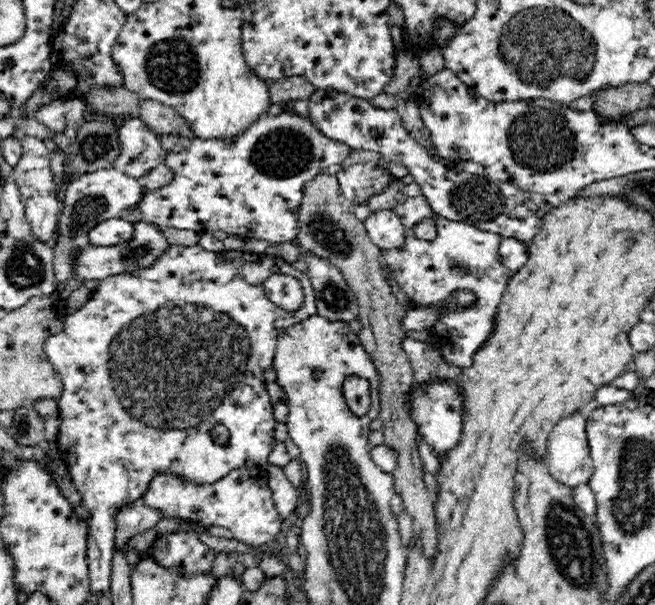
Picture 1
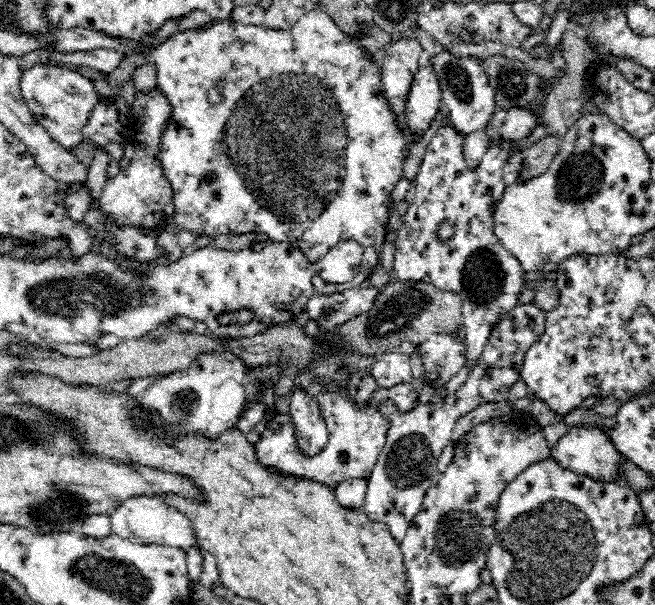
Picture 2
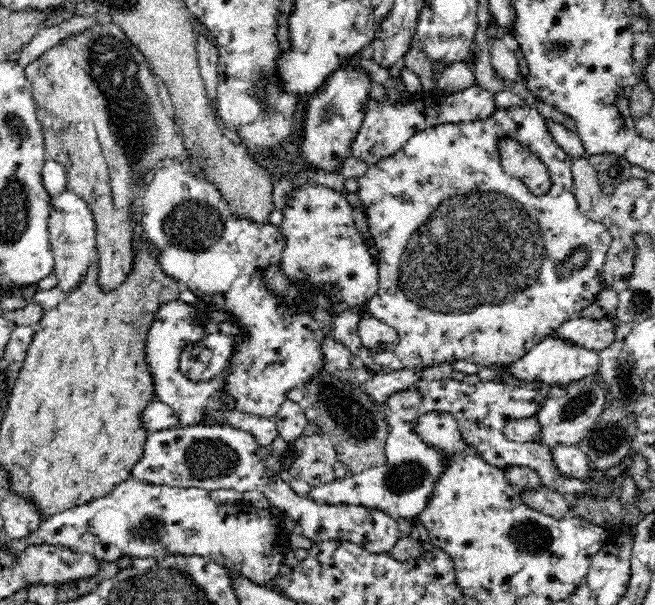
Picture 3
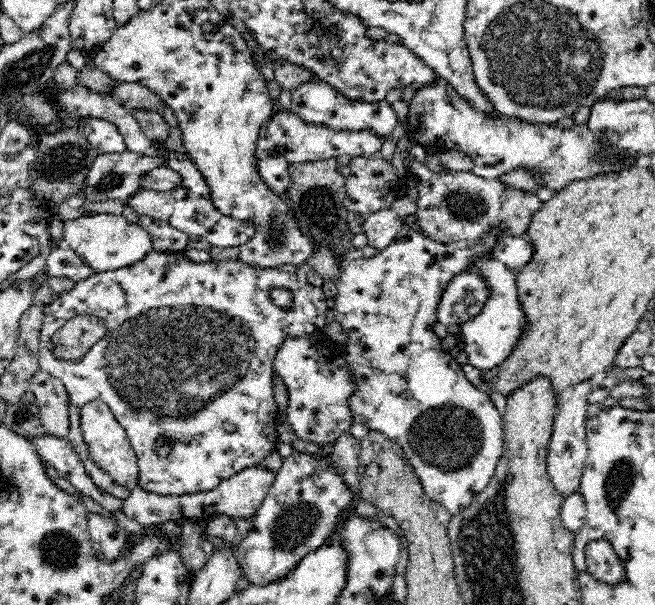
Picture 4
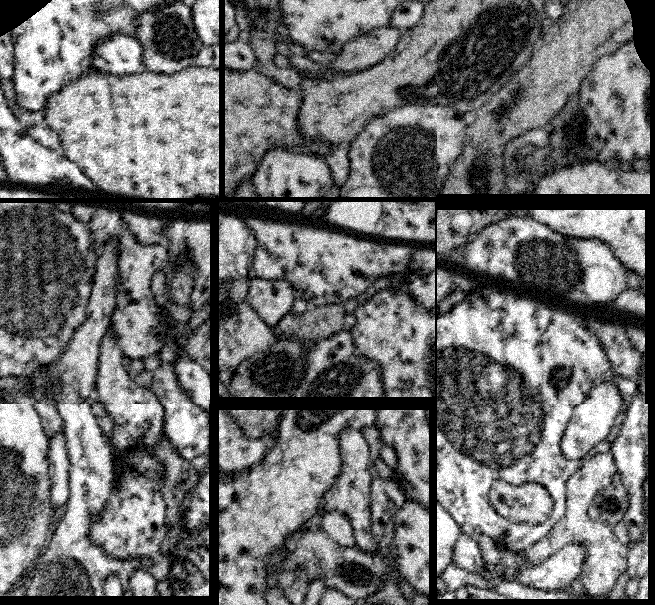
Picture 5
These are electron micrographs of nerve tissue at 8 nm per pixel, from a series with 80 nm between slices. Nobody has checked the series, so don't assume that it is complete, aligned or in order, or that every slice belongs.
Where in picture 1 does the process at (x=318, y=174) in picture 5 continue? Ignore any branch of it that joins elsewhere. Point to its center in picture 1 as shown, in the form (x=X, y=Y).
(x=460, y=257)

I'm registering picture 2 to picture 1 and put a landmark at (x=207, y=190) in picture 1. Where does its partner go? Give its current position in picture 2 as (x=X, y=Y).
(x=455, y=198)

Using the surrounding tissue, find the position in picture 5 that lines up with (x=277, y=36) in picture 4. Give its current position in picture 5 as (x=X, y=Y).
(x=152, y=499)

